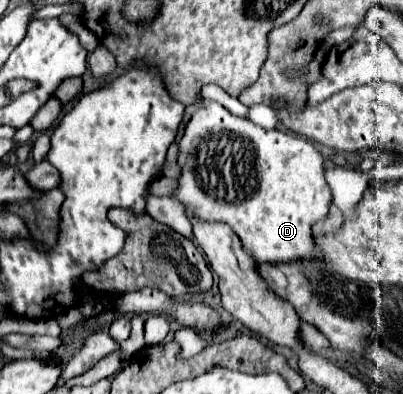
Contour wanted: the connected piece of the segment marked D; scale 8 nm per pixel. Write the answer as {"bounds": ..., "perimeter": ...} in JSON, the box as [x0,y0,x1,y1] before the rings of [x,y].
{"bounds":[174,99,332,263],"perimeter":[[[206,99],[206,103],[200,105],[200,111],[196,111],[190,119],[190,125],[186,125],[184,137],[180,141],[178,163],[182,167],[182,177],[174,197],[186,205],[188,215],[228,223],[240,237],[242,247],[256,261],[280,263],[314,259],[320,255],[312,243],[310,227],[312,223],[326,217],[332,195],[324,181],[324,159],[308,139],[258,127],[248,119],[228,113],[216,101]]]}

